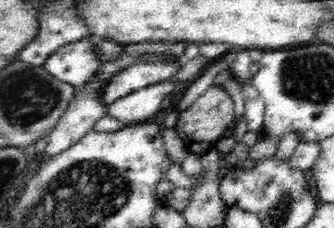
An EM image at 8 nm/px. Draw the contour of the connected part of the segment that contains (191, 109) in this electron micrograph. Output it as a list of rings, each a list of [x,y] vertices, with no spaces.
[[[222,85],[210,86],[193,103],[174,107],[173,112],[172,126],[174,126],[180,140],[186,144],[189,154],[198,154],[198,156],[213,148],[235,120],[234,101]]]

